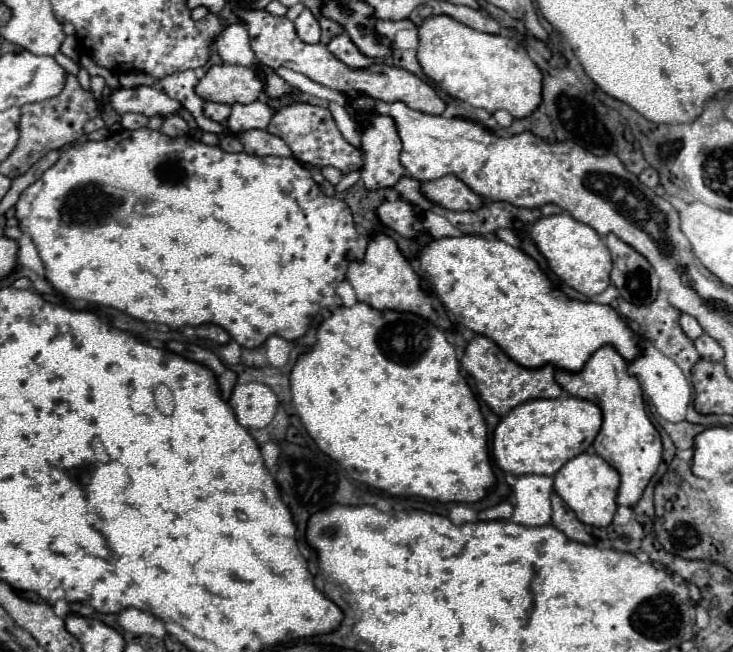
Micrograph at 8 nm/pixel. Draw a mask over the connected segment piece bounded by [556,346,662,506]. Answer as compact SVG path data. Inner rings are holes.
M602 346L578 372L556 368L556 380L568 394L584 400L596 400L596 404L602 408L604 424L594 440L594 450L620 474L618 504L634 506L660 466L662 442L658 430L644 410L642 388L636 376L628 374L628 362L616 352L614 346Z

